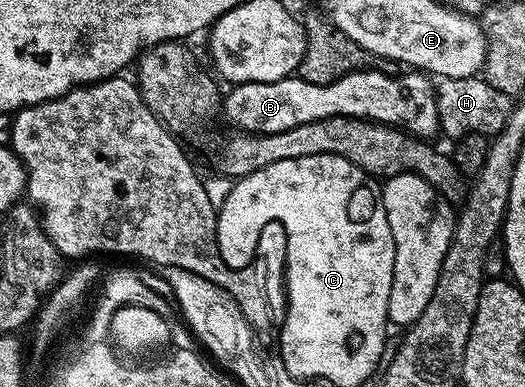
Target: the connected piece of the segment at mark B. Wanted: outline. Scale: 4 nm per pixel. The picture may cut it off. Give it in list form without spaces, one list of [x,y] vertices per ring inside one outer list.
[[[368,67],[365,69],[358,69],[355,73],[346,73],[343,77],[338,77],[335,81],[330,81],[328,85],[318,85],[317,83],[309,83],[304,77],[292,75],[274,81],[273,83],[245,83],[244,85],[236,85],[230,91],[231,94],[224,96],[221,101],[221,113],[225,118],[227,116],[226,124],[234,127],[236,130],[244,133],[276,133],[277,131],[289,131],[289,127],[301,127],[301,123],[313,123],[321,119],[329,119],[330,117],[360,117],[363,121],[377,121],[380,125],[394,125],[397,129],[403,129],[406,133],[410,133],[413,137],[420,139],[434,138],[434,133],[440,132],[439,128],[439,111],[437,109],[437,99],[435,98],[436,86],[433,84],[432,78],[422,71],[403,71],[400,77],[390,77],[387,73],[382,73],[379,67]]]

